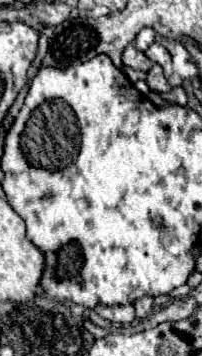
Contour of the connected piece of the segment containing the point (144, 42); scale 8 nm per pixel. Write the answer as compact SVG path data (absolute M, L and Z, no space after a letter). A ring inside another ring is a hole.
M143 29L143 31L137 35L137 39L135 39L135 47L137 47L139 51L145 51L153 41L155 41L155 31L153 31L153 29Z

